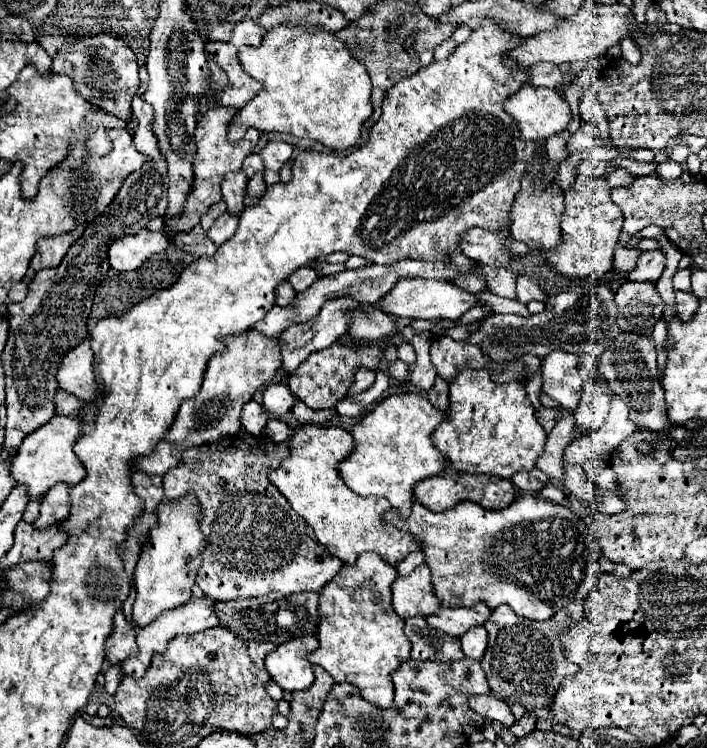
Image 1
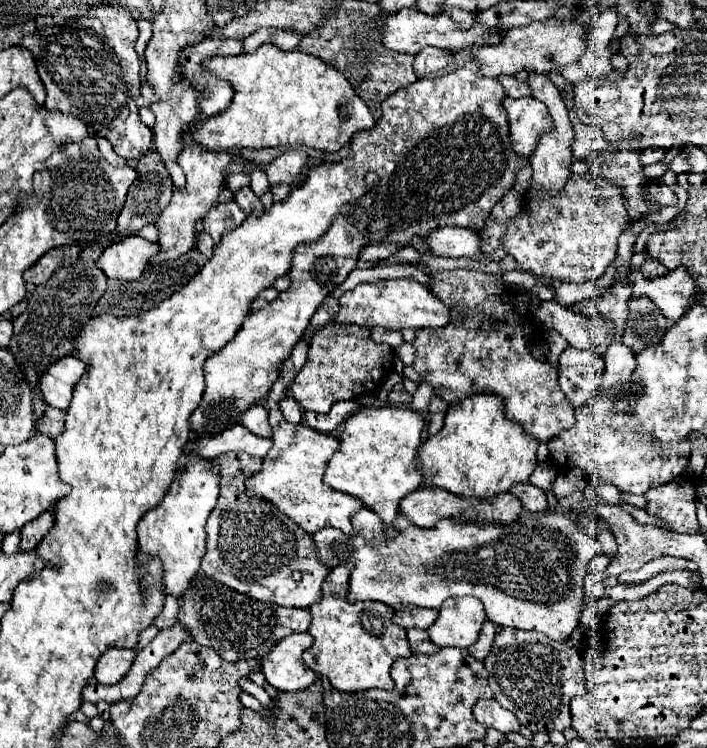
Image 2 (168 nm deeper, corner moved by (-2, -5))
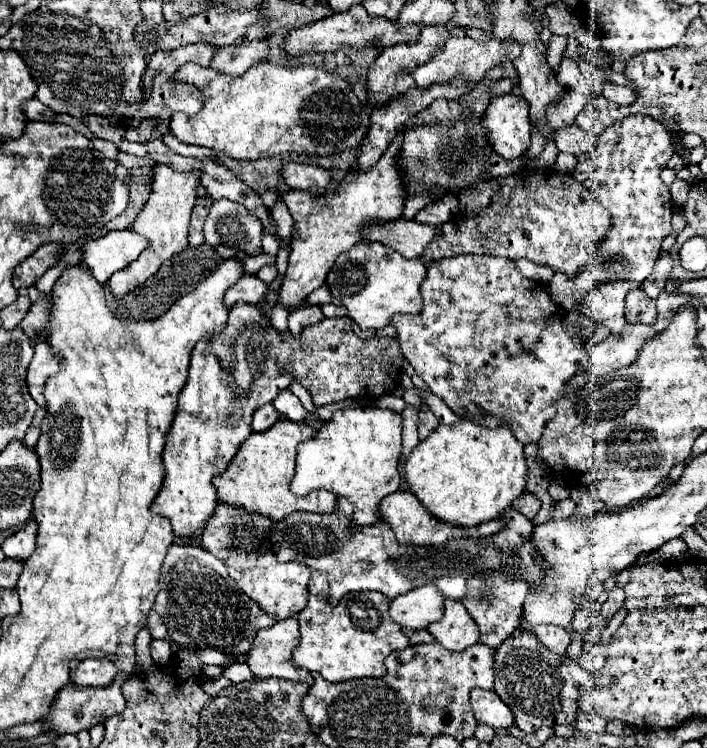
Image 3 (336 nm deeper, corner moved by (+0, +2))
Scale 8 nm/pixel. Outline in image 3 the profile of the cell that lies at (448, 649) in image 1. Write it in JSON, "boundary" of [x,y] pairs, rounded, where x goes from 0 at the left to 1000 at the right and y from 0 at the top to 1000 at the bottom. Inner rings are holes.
{"boundary":[[[576,840],[570,845],[581,856],[581,861],[601,861],[601,858],[612,858],[615,856],[604,842],[581,842],[581,840]]]}

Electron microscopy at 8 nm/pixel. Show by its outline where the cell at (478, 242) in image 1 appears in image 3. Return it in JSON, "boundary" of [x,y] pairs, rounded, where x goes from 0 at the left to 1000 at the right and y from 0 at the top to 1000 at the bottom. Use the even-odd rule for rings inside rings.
{"boundary":[[[564,291],[553,294],[553,299],[528,299],[519,305],[519,324],[539,324],[573,345],[593,345],[618,313],[615,302]]]}

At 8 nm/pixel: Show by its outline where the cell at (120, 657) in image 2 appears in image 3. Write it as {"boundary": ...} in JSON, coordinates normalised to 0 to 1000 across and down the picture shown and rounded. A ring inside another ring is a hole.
{"boundary":[[[117,882],[106,896],[98,898],[98,912],[106,917],[129,917],[129,920],[149,920],[163,909],[165,896],[163,888],[154,882]]]}

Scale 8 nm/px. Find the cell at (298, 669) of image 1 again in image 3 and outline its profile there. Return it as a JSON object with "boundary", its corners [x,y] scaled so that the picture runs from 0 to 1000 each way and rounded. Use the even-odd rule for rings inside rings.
{"boundary":[[[420,824],[395,829],[383,840],[364,845],[347,885],[364,906],[403,906],[440,917],[440,898],[412,888],[412,872],[423,861],[423,853]]]}

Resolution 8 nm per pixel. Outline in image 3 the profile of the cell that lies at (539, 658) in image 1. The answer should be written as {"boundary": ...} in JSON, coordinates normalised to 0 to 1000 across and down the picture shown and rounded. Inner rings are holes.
{"boundary":[[[728,842],[700,874],[700,925],[723,947],[728,971],[740,979],[757,979],[765,971],[810,968],[816,957],[816,936],[839,920],[839,904],[808,885],[774,869],[757,848]]]}

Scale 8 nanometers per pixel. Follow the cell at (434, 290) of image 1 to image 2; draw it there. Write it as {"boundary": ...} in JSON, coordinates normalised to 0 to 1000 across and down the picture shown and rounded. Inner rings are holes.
{"boundary":[[[539,373],[533,378],[508,378],[502,386],[488,389],[479,400],[479,418],[474,424],[479,434],[508,434],[528,440],[530,434],[547,440],[598,440],[598,437],[629,437],[635,432],[635,410],[615,400],[615,394],[584,373]]]}

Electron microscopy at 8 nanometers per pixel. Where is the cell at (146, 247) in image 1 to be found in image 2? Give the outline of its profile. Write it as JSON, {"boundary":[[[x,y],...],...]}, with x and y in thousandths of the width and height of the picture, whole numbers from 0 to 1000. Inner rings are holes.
{"boundary":[[[182,314],[168,325],[154,328],[137,346],[137,357],[146,360],[151,370],[163,373],[194,373],[202,368],[211,346],[222,341],[228,330],[197,314]]]}

